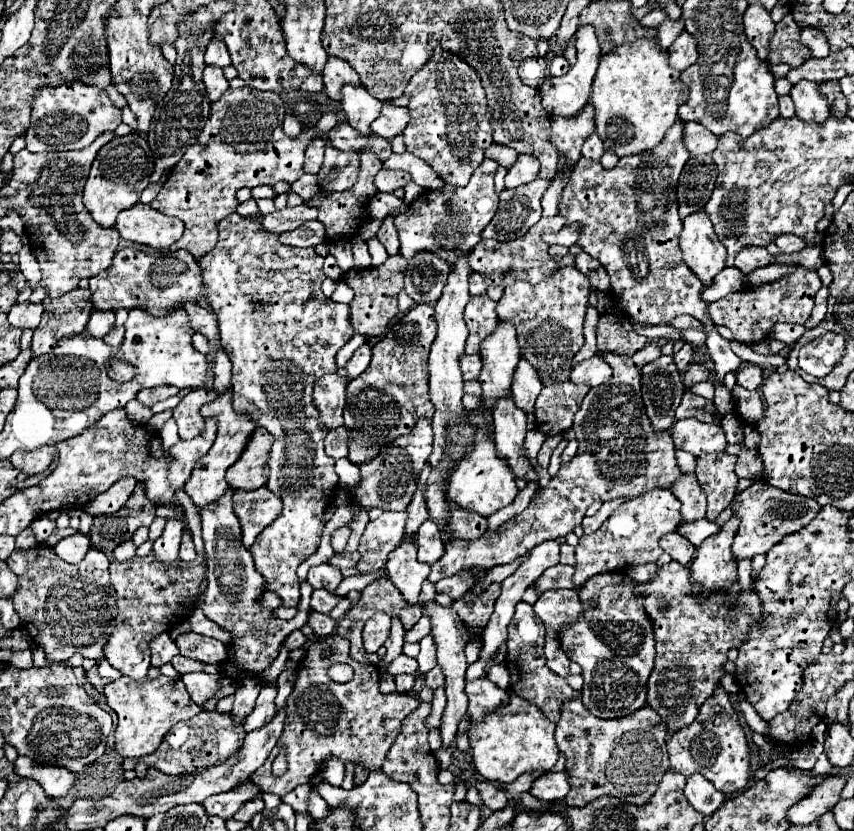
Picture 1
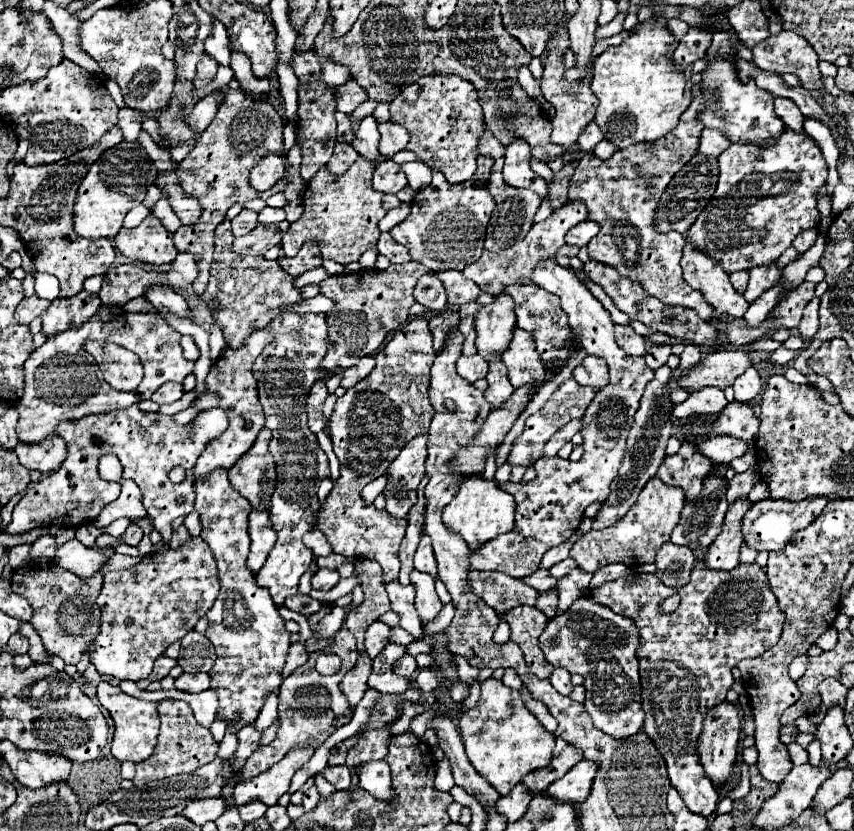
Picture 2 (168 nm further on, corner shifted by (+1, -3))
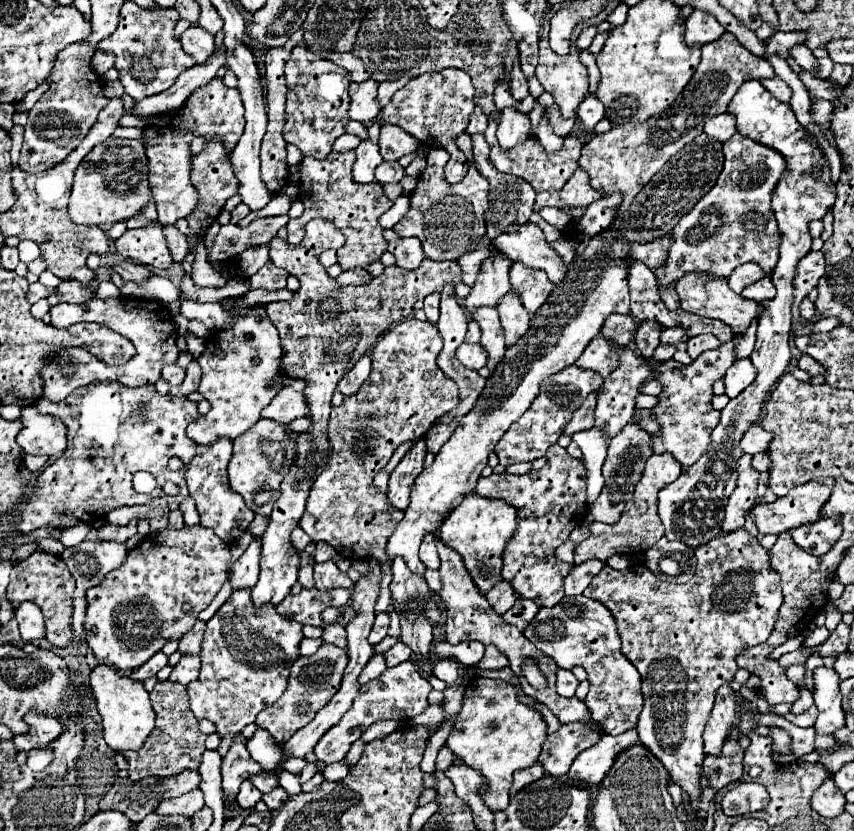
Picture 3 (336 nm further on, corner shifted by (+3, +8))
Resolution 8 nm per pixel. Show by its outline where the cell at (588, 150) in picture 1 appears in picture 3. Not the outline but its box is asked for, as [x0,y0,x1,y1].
[577,95,605,129]

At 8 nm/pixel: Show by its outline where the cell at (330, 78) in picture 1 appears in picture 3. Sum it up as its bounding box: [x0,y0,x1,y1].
[349,79,381,123]

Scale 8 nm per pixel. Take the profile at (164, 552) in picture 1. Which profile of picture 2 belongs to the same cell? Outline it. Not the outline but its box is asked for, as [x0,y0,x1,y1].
[7,406,227,542]

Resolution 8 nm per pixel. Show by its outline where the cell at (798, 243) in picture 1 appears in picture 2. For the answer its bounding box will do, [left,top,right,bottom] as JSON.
[791,228,817,252]

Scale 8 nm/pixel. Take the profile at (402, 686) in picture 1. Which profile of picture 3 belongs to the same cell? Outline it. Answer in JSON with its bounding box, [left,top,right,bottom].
[359,655,387,685]

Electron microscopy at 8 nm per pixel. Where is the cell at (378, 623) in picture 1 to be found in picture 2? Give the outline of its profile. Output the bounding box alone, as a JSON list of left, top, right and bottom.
[365,620,389,658]

